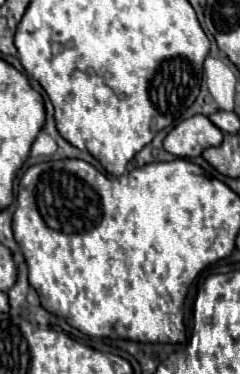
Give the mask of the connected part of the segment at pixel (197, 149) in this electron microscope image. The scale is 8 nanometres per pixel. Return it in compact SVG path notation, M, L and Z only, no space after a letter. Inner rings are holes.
M194 115L178 123L164 139L164 149L176 157L198 157L206 147L218 147L222 143L222 131L212 125L204 115Z

